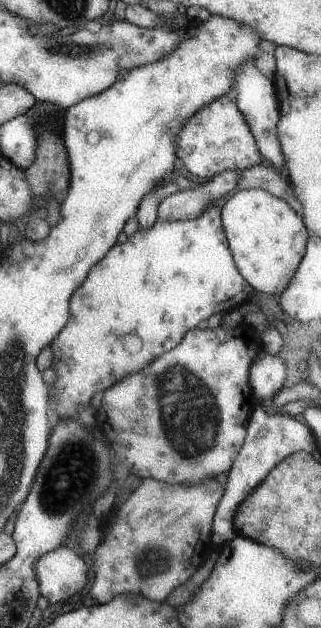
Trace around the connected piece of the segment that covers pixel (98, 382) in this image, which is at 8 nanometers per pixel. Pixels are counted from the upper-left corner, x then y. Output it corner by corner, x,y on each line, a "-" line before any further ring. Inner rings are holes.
214,202
192,220
163,221
155,218
149,231
137,228
121,243
113,244
107,255
97,261
84,283
68,300
69,323
49,345
53,351
51,369
55,373
55,381
49,386
49,403
55,418
77,419
77,409
89,404
93,393
107,389
127,373
141,371
155,357
179,344
185,333
195,328
199,321
214,313
223,315
229,309
238,309
249,293
253,293
232,260
228,238
223,235
220,213
221,202
-
129,337
139,339
139,349
125,347

